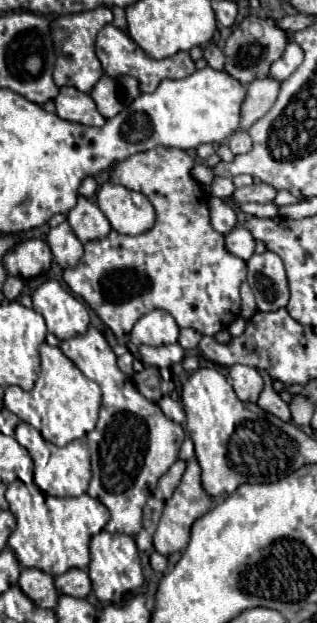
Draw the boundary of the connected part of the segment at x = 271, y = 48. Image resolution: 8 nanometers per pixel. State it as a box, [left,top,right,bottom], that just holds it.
[223,16,287,86]

